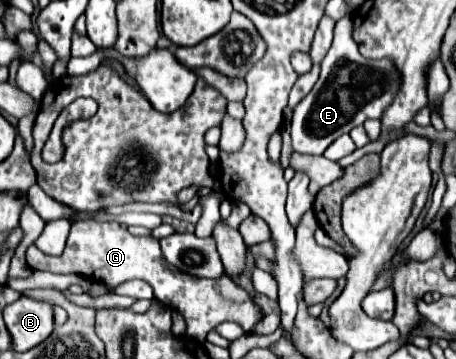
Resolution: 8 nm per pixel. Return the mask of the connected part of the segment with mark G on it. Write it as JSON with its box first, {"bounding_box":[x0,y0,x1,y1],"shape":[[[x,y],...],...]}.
{"bounding_box":[26,221,262,343],"shape":[[[74,221],[66,249],[60,257],[44,255],[36,245],[26,249],[26,263],[34,271],[50,273],[76,273],[88,281],[102,281],[108,287],[116,287],[128,279],[148,281],[154,289],[154,297],[178,311],[186,321],[186,337],[202,343],[206,333],[224,321],[236,321],[246,333],[252,333],[254,325],[262,319],[260,309],[254,305],[252,297],[240,289],[230,277],[222,275],[220,279],[200,279],[188,273],[182,273],[170,265],[160,251],[160,243],[154,237],[134,237],[122,229],[116,221]]]}

